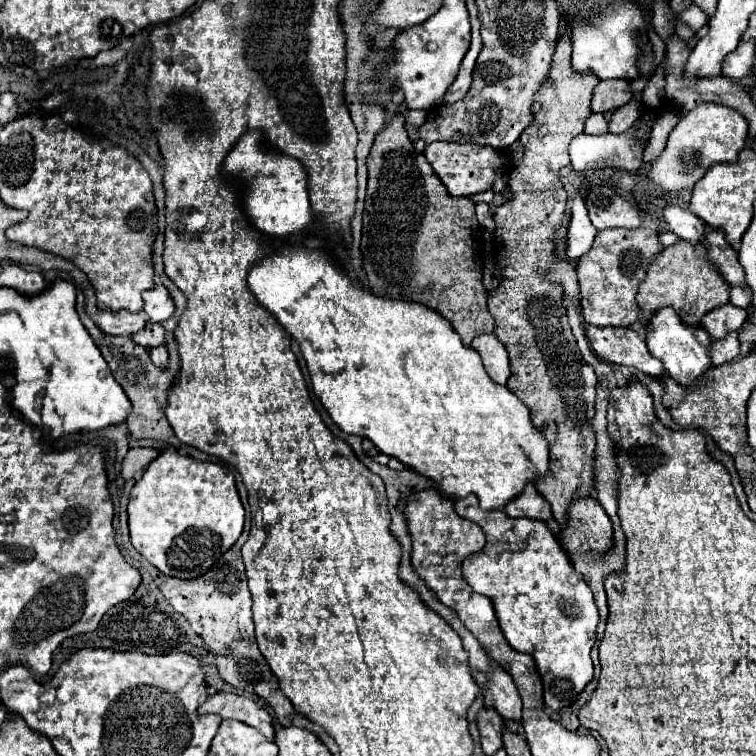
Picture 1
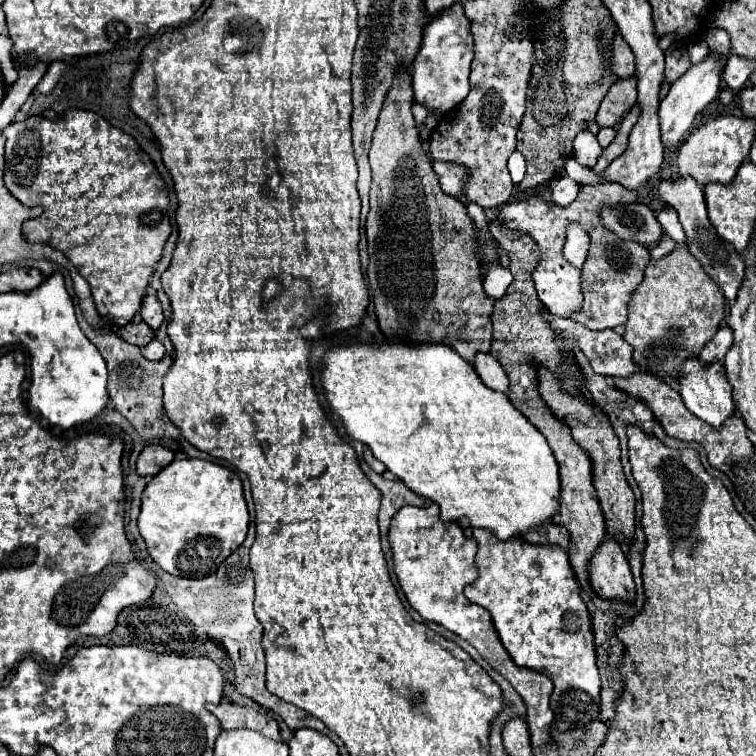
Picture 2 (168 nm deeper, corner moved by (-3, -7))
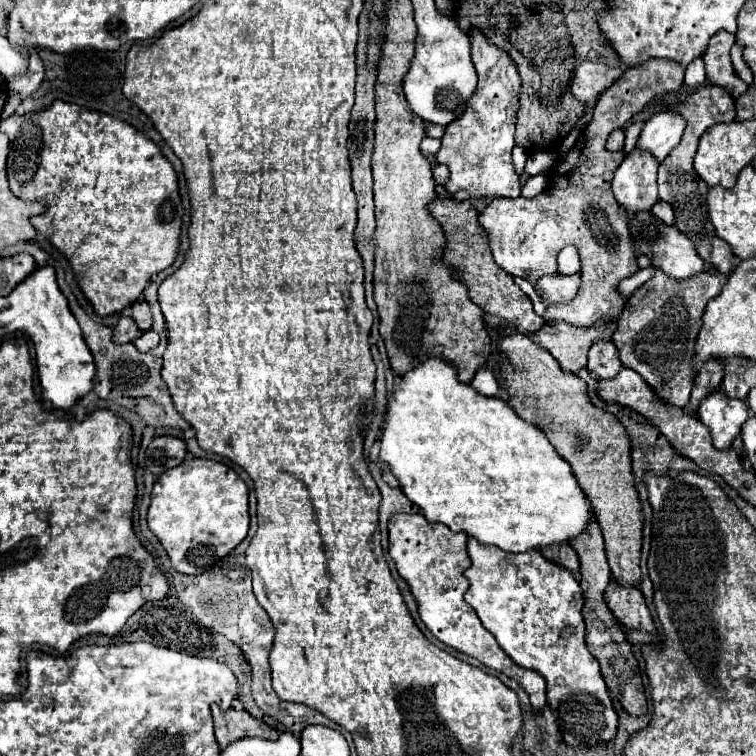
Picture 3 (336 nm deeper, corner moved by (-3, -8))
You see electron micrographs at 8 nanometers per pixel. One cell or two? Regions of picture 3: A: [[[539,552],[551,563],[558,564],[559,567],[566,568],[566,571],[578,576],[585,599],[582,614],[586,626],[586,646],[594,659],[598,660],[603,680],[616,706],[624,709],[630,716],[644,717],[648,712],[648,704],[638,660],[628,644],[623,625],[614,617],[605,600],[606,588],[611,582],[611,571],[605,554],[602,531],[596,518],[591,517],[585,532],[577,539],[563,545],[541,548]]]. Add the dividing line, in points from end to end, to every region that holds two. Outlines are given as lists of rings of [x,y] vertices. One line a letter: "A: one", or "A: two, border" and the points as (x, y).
A: two, border (569, 543), (579, 562), (578, 575)

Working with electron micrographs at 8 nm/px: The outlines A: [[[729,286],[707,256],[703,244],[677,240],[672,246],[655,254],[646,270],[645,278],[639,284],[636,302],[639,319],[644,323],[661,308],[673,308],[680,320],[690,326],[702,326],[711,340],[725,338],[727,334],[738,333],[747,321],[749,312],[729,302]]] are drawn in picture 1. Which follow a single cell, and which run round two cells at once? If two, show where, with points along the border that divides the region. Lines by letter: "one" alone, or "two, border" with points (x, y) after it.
A: two, border (728, 302), (711, 309), (700, 320), (700, 324)

